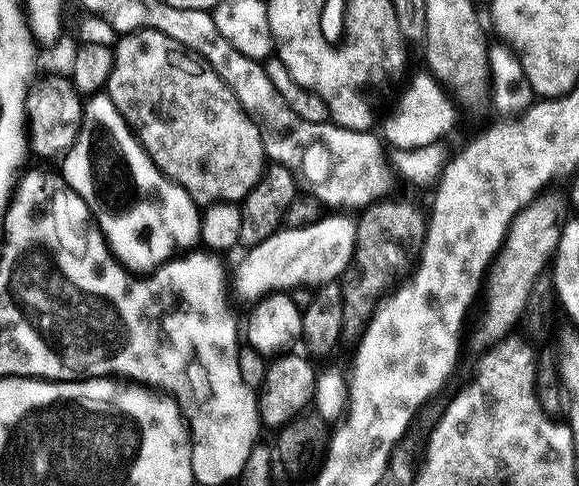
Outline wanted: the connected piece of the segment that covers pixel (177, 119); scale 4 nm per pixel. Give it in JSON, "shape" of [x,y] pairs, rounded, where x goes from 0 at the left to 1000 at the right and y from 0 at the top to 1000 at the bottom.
{"shape":[[[230,62],[223,70],[211,72],[204,82],[207,86],[202,91],[197,88],[195,95],[199,121],[195,123],[195,140],[188,148],[188,165],[181,179],[181,191],[195,206],[202,230],[209,230],[209,239],[219,251],[219,259],[233,274],[235,284],[238,284],[244,298],[250,305],[250,313],[264,329],[264,337],[271,337],[275,352],[294,374],[302,374],[313,387],[320,387],[320,395],[326,395],[330,409],[345,428],[364,424],[370,416],[418,418],[432,391],[444,381],[458,348],[454,274],[447,267],[444,253],[427,237],[423,222],[396,181],[396,173],[389,173],[389,165],[382,165],[382,156],[366,136],[359,136],[356,128],[345,123],[330,105],[316,101],[306,82],[285,74],[285,66]]]}

